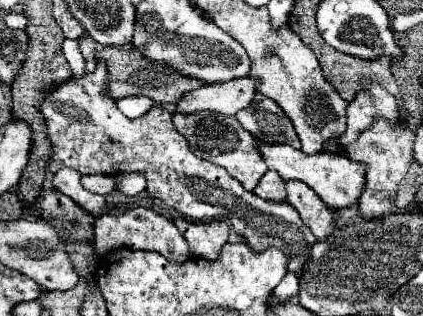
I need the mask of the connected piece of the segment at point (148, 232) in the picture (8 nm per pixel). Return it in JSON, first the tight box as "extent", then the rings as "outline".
{"extent":[95,207,191,261],"outline":[[[133,207],[127,213],[107,213],[101,215],[95,221],[95,249],[99,255],[105,255],[111,249],[119,247],[129,247],[129,249],[143,249],[143,251],[157,251],[169,261],[185,261],[191,257],[187,241],[183,235],[177,231],[175,223],[171,219],[165,219],[163,215],[155,213],[153,209],[147,207]]]}

